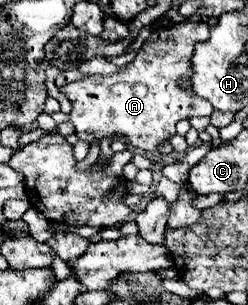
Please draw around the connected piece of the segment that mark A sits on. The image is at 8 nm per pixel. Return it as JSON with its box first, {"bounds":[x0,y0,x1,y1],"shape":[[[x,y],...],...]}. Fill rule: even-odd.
{"bounds":[61,20,213,152],"shape":[[[185,20],[181,24],[173,26],[161,26],[159,30],[153,30],[149,40],[141,46],[135,62],[127,64],[119,74],[113,76],[89,76],[71,84],[61,86],[61,92],[71,100],[73,110],[69,114],[69,120],[75,126],[75,134],[85,142],[103,140],[105,136],[121,134],[127,138],[127,144],[137,146],[145,152],[155,152],[157,144],[163,140],[169,140],[175,134],[175,124],[179,120],[189,120],[193,116],[211,116],[213,108],[207,104],[207,100],[197,100],[197,96],[191,96],[191,88],[181,90],[177,86],[179,76],[191,72],[191,56],[197,42],[203,42],[209,38],[209,26],[205,22],[191,22]]]}

